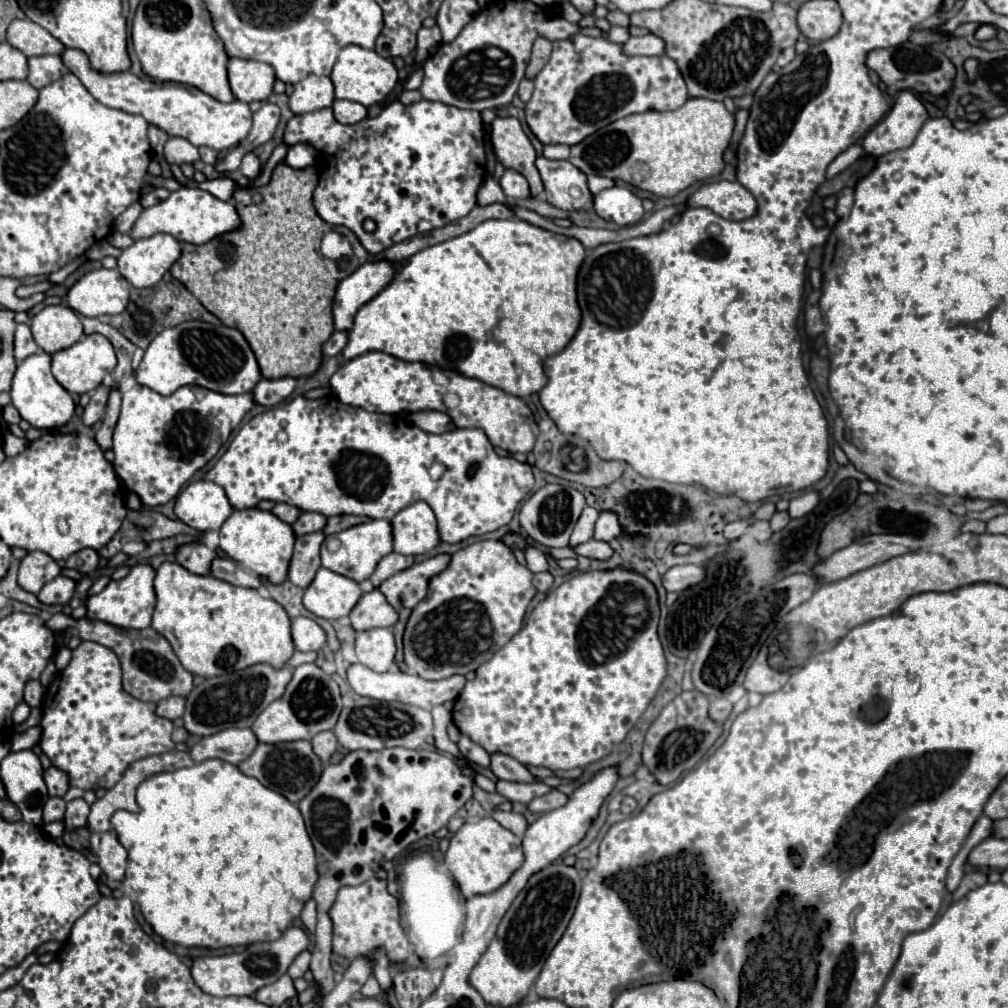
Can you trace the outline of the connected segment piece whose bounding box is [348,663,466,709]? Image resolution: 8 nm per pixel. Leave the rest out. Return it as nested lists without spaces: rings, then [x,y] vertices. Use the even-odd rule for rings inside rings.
[[[360,663],[350,665],[348,669],[348,683],[350,687],[362,695],[362,697],[370,697],[370,699],[380,699],[380,701],[400,701],[400,703],[408,703],[408,705],[416,705],[422,709],[432,709],[436,705],[448,703],[452,699],[458,697],[458,693],[462,691],[466,677],[464,675],[452,675],[448,679],[440,679],[440,681],[428,681],[418,677],[416,673],[404,673],[404,671],[388,671],[388,673],[376,673]]]

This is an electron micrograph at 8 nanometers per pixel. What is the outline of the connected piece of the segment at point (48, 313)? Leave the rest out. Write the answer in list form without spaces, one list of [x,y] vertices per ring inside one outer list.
[[[66,305],[44,307],[32,317],[30,327],[34,341],[50,355],[74,345],[82,337],[82,323]]]

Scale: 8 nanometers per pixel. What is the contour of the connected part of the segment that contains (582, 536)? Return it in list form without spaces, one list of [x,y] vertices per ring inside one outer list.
[[[584,507],[572,535],[570,535],[570,547],[578,547],[580,543],[586,543],[588,539],[592,539],[594,533],[594,523],[598,519],[598,511],[594,507]]]

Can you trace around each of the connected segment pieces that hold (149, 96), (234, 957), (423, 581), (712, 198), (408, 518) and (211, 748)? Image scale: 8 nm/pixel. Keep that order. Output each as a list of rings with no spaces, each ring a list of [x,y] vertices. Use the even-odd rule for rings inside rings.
[[[66,49],[62,55],[64,65],[82,81],[82,85],[90,91],[94,99],[98,99],[102,105],[120,109],[126,113],[142,115],[150,125],[160,127],[170,137],[184,137],[196,147],[212,147],[216,151],[224,151],[230,147],[240,145],[240,141],[248,135],[252,125],[252,111],[248,103],[232,101],[222,103],[212,99],[208,93],[190,87],[190,85],[178,85],[168,81],[158,81],[150,77],[136,77],[130,71],[124,73],[98,73],[90,67],[88,57],[78,49]]]
[[[288,927],[288,931],[270,943],[258,943],[242,953],[222,955],[222,957],[204,957],[192,963],[192,977],[196,985],[208,995],[254,995],[260,987],[274,983],[280,975],[286,973],[294,957],[308,947],[310,939],[306,931],[298,927]]]
[[[440,553],[436,557],[430,557],[426,561],[414,563],[412,567],[392,575],[380,585],[380,591],[386,595],[388,603],[400,611],[400,609],[414,609],[428,593],[428,583],[434,575],[442,573],[450,565],[452,555]]]
[[[716,181],[710,185],[702,185],[690,199],[690,207],[708,207],[724,219],[742,221],[750,219],[758,213],[758,203],[754,195],[742,187],[740,183]]]
[[[424,501],[402,509],[390,523],[394,533],[394,551],[400,555],[424,555],[440,541],[436,515]]]
[[[230,727],[228,731],[220,731],[216,735],[198,739],[190,747],[190,757],[196,763],[206,759],[222,759],[232,765],[238,765],[254,751],[256,745],[258,745],[258,739],[250,729]]]

